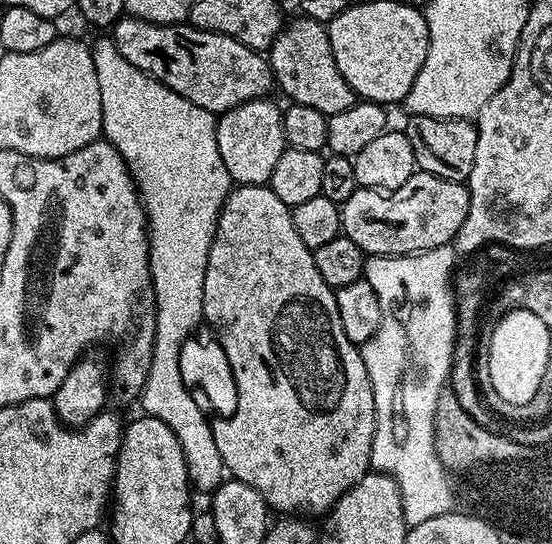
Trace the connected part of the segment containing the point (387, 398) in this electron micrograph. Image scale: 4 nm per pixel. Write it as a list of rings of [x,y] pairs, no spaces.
[[[446,244],[424,249],[420,253],[402,253],[395,257],[369,256],[365,260],[362,274],[363,280],[374,287],[374,295],[378,295],[384,316],[376,334],[360,349],[374,391],[376,408],[371,468],[377,473],[388,474],[398,483],[398,491],[402,495],[402,511],[410,527],[426,523],[426,519],[451,513],[454,509],[453,482],[435,453],[435,408],[440,393],[448,385],[452,352],[457,341],[454,296],[454,270],[457,265],[458,254],[455,248]]]

